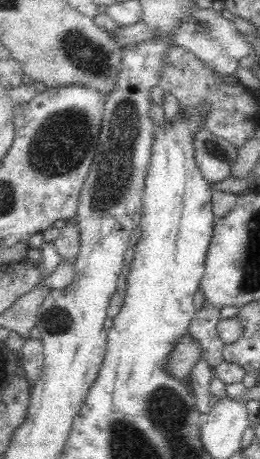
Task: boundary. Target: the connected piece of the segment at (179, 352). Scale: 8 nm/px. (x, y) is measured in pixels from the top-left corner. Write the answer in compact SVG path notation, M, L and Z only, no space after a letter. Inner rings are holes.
M186 334L167 356L164 363L165 371L179 381L186 381L195 363L203 360L202 355L199 342Z

